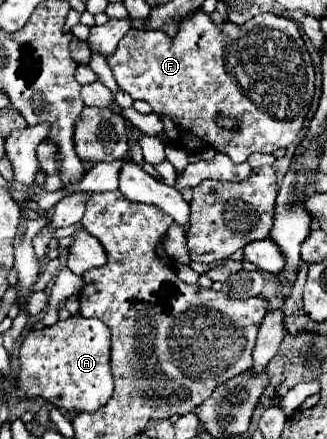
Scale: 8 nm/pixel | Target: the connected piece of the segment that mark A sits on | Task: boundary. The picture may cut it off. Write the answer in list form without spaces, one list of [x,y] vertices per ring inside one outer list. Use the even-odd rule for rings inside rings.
[[[76,315],[76,317],[68,317],[66,321],[58,321],[52,327],[30,329],[18,351],[18,365],[20,365],[20,373],[18,373],[16,395],[20,399],[42,397],[64,411],[92,413],[100,409],[114,391],[114,381],[110,371],[110,331],[100,319],[86,319],[82,315]]]

